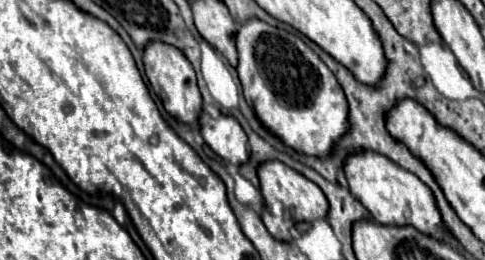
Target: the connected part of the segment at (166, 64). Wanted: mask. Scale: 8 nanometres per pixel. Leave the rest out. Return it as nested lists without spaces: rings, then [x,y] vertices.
[[[149,41],[143,49],[143,65],[145,65],[145,75],[155,91],[155,95],[161,99],[163,107],[173,113],[179,121],[185,121],[193,125],[197,121],[197,115],[201,111],[201,93],[197,89],[197,77],[183,53],[175,49],[173,45],[167,45],[165,41]]]

